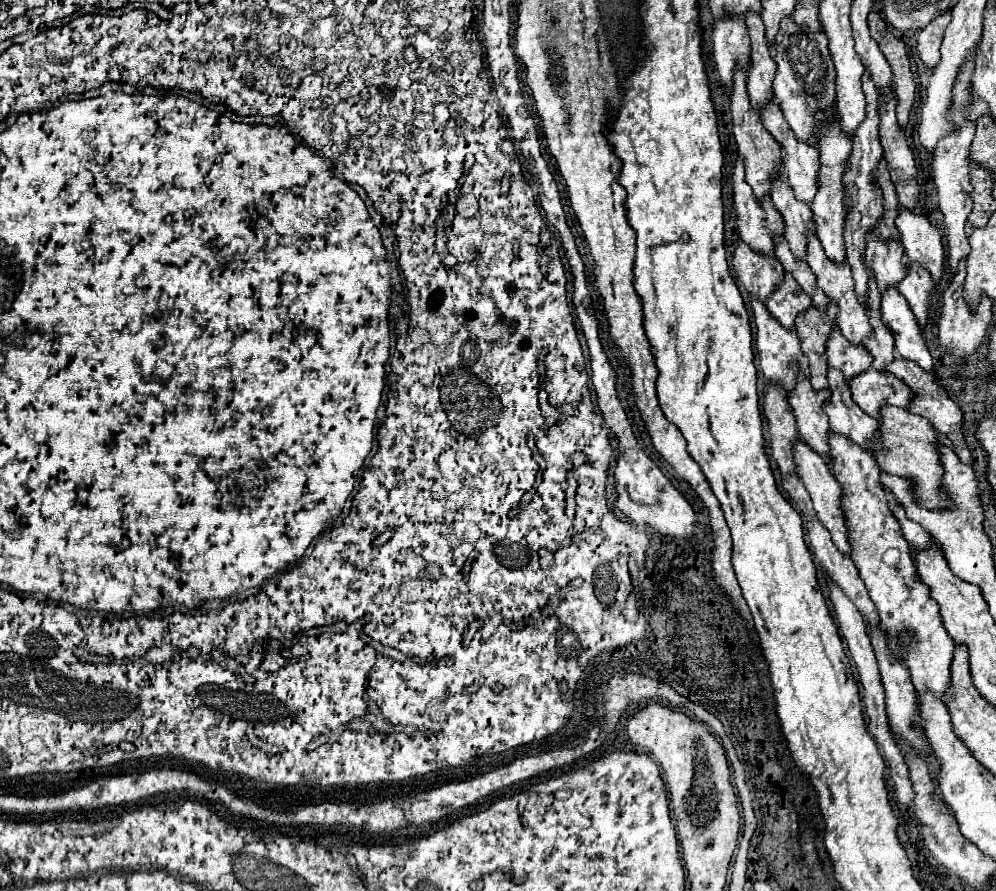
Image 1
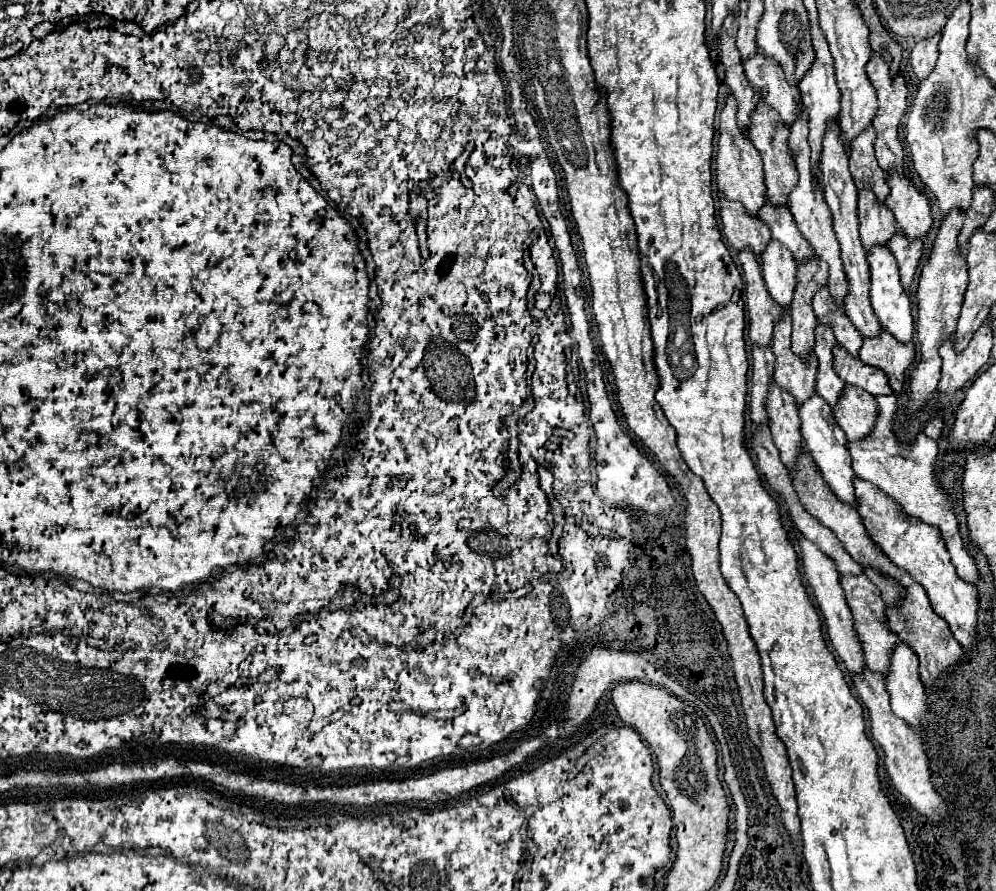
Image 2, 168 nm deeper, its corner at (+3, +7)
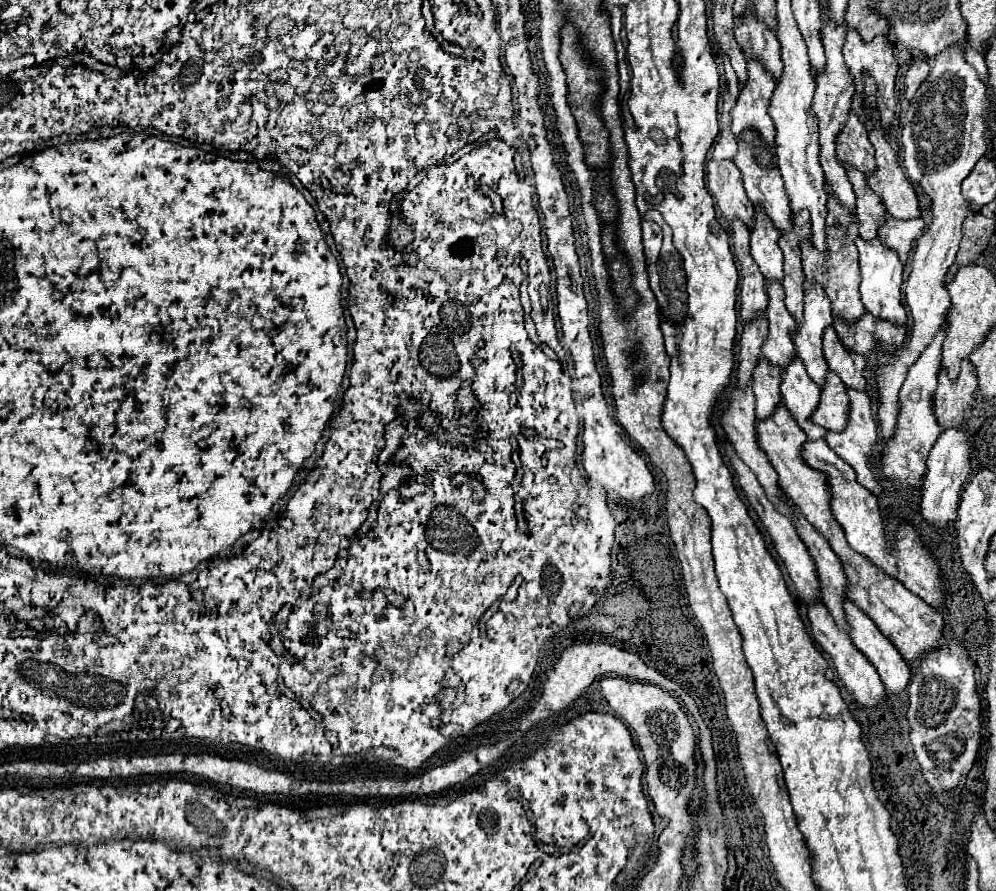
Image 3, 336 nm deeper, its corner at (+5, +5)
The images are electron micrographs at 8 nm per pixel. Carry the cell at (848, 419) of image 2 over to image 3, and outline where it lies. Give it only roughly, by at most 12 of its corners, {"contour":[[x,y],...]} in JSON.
{"contour":[[827,374],[811,420],[827,430],[847,426],[847,388]]}

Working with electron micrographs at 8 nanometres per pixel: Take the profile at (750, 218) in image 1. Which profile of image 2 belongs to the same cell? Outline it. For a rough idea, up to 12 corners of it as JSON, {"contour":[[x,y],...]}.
{"contour":[[729,94],[719,116],[717,184],[749,214],[765,204],[761,156]]}

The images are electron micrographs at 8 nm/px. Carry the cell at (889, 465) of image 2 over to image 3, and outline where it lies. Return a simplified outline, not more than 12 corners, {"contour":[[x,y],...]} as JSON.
{"contour":[[849,390],[849,424],[825,442],[879,496],[883,484],[869,464],[877,446],[871,398]]}

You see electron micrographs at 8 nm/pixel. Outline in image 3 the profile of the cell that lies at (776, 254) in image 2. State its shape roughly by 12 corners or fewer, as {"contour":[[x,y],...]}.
{"contour":[[757,208],[751,256],[767,282],[783,282],[781,232]]}

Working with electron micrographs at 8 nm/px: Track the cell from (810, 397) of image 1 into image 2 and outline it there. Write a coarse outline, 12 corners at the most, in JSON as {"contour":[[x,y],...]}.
{"contour":[[791,318],[775,324],[773,380],[797,402],[815,390],[817,358],[791,352]]}

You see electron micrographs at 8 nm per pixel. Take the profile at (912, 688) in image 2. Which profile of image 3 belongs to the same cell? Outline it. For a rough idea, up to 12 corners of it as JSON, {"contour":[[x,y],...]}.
{"contour":[[853,602],[849,636],[873,662],[885,690],[903,692],[911,668]]}

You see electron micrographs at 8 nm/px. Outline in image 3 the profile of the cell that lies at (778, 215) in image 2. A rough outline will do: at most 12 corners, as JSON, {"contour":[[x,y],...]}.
{"contour":[[755,132],[739,138],[735,166],[743,186],[779,232],[791,232],[793,212],[783,178],[759,168]]}

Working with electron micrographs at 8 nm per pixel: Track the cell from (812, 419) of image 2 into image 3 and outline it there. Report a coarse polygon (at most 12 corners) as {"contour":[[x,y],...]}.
{"contour":[[803,362],[781,372],[783,404],[809,440],[827,436],[811,424],[819,386]]}

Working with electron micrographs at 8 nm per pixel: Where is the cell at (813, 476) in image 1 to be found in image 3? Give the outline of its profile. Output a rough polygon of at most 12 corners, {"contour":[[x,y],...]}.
{"contour":[[761,358],[753,372],[755,414],[767,420],[783,400],[781,368]]}

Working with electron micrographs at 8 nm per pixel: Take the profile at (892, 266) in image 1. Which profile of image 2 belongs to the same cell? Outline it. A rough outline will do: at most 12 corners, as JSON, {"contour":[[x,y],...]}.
{"contour":[[859,190],[863,248],[887,244],[895,234],[893,212],[871,190]]}

